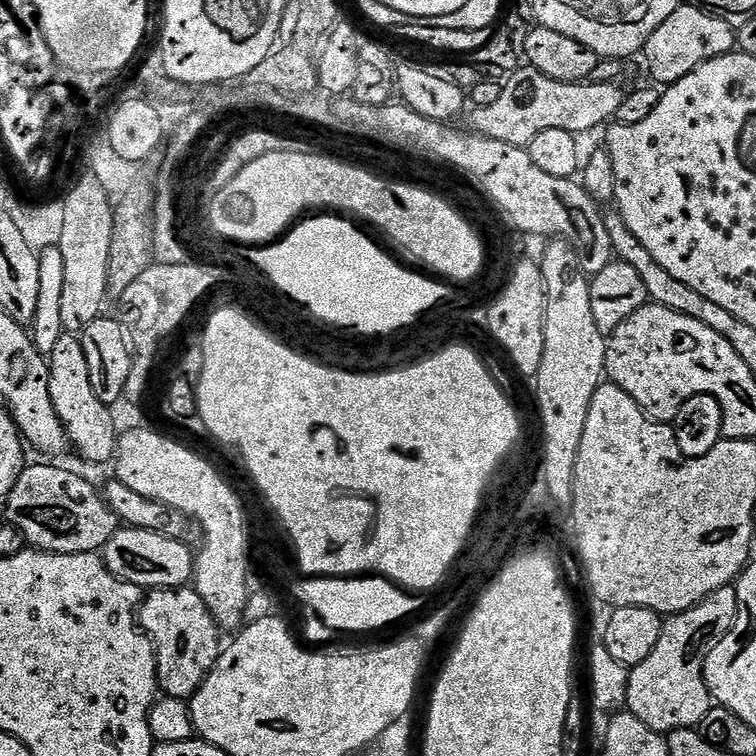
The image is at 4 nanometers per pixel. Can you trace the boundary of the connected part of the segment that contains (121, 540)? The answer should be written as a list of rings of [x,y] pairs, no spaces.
[[[121,527],[110,538],[110,542],[102,550],[104,565],[112,571],[115,576],[138,586],[141,590],[151,590],[153,588],[183,588],[191,585],[194,580],[196,562],[193,549],[188,549],[189,545],[183,540],[166,538],[157,532],[142,530],[141,528]]]

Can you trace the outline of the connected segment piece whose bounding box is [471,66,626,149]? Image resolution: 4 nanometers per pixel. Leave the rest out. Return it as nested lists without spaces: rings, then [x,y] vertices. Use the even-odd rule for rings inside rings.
[[[521,66],[500,84],[500,93],[495,102],[490,102],[490,106],[485,108],[471,109],[471,131],[523,149],[534,138],[538,138],[542,130],[566,130],[573,134],[581,134],[580,132],[592,132],[595,128],[603,129],[616,117],[618,106],[622,106],[624,101],[626,92],[625,89],[620,89],[620,86],[616,82],[558,82],[554,78],[546,78],[546,74],[542,74],[536,68]]]

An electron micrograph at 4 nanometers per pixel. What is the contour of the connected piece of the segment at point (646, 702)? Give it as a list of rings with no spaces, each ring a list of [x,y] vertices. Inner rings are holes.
[[[729,586],[722,590],[714,590],[698,606],[694,606],[685,612],[679,612],[676,616],[667,617],[664,621],[662,638],[658,638],[658,646],[650,653],[650,658],[642,662],[637,668],[631,669],[628,674],[628,700],[627,711],[633,712],[650,730],[667,734],[683,728],[696,728],[706,718],[706,714],[714,706],[712,696],[708,693],[708,687],[704,681],[704,658],[710,650],[714,650],[716,643],[723,638],[734,626],[736,611],[738,610],[738,598],[735,587]]]

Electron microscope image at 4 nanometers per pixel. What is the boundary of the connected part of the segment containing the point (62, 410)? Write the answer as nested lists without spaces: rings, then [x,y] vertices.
[[[65,334],[58,338],[54,350],[47,356],[50,370],[50,402],[54,402],[54,410],[58,410],[58,418],[68,435],[68,443],[88,464],[104,464],[116,455],[118,427],[112,417],[113,409],[103,404],[94,394],[94,386],[90,386],[90,370],[86,370],[86,350],[82,346],[80,336]]]

